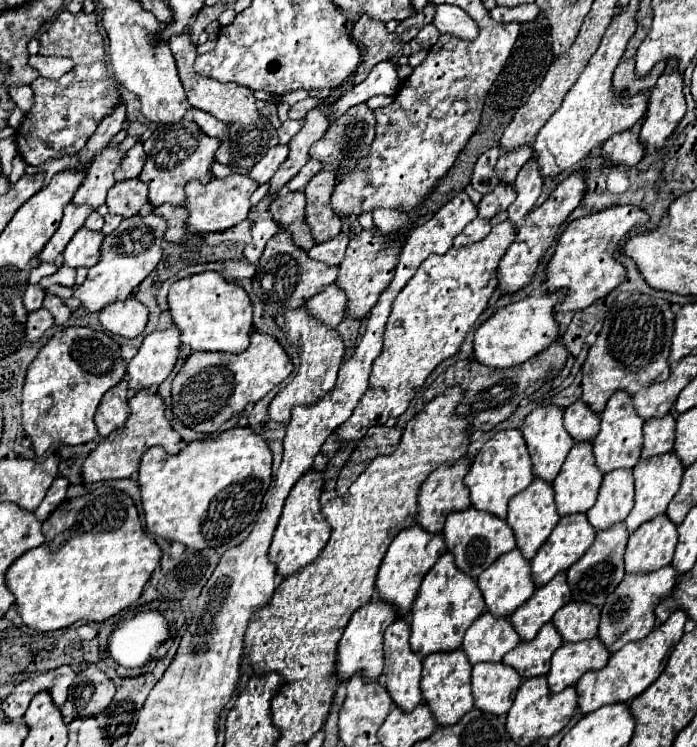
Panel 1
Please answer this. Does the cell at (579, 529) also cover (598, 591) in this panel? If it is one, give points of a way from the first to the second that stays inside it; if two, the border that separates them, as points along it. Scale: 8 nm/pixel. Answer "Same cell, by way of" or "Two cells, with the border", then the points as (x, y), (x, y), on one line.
Two cells, with the border (565, 572), (590, 549), (595, 541), (597, 531)

